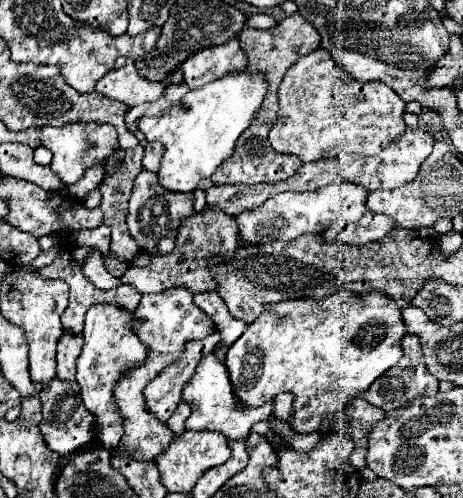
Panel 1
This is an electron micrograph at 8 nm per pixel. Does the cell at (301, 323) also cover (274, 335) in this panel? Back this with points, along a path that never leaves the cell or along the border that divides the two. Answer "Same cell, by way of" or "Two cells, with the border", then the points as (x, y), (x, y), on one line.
Same cell, by way of (289, 335)

